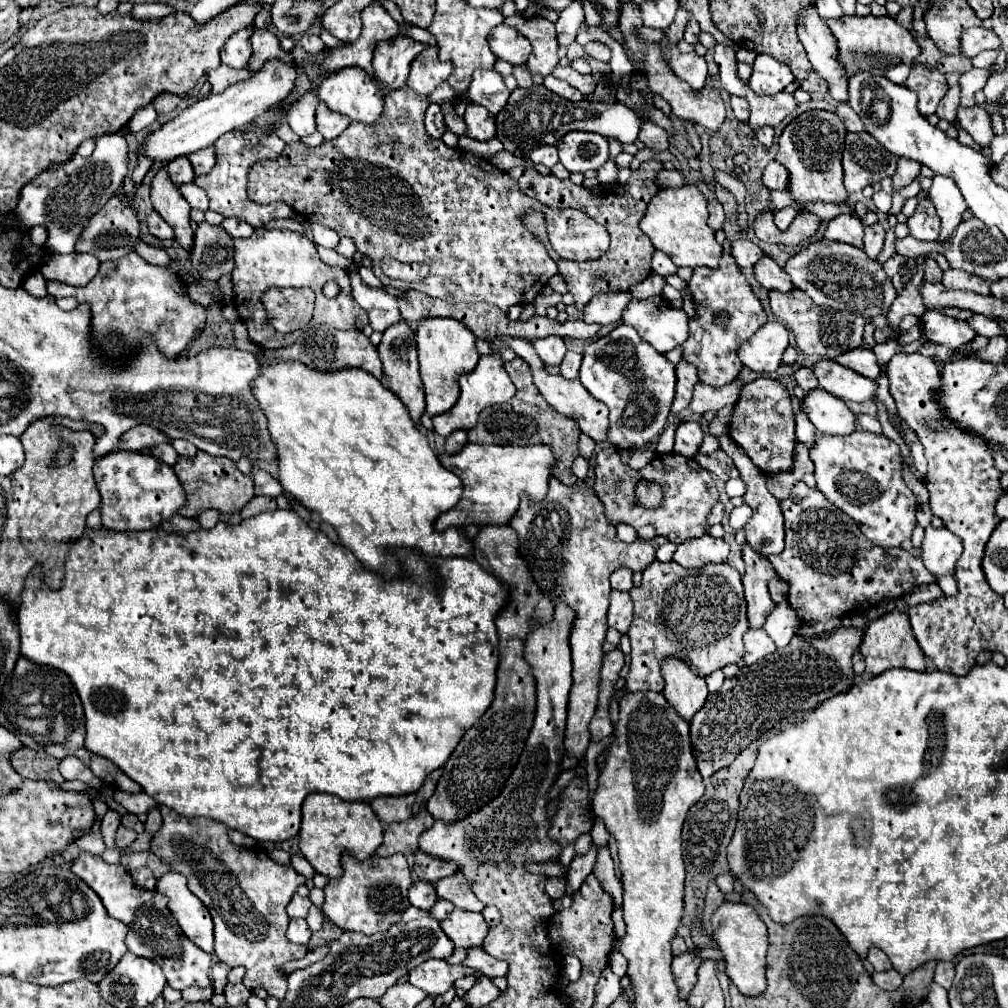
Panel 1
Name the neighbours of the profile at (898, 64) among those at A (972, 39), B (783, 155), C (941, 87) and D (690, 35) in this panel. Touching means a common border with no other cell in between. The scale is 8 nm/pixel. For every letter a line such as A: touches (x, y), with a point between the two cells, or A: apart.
A: apart
B: apart
C: touches (909, 72)
D: apart

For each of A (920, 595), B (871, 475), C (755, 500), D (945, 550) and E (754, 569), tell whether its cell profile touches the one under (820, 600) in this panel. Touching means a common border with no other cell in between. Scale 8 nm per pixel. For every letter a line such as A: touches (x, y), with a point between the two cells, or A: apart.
A: touches (918, 586)
B: touches (837, 506)
C: touches (776, 555)
D: touches (925, 565)
E: touches (772, 565)

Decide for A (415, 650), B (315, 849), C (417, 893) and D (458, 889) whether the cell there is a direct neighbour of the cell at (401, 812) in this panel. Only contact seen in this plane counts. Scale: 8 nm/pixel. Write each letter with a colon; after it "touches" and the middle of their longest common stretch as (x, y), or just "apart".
A: touches (392, 795)
B: touches (375, 813)
C: apart
D: apart

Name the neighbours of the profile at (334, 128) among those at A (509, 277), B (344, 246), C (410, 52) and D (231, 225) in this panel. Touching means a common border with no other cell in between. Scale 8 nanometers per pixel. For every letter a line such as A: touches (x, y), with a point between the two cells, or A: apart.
A: touches (339, 135)
B: apart
C: apart
D: apart

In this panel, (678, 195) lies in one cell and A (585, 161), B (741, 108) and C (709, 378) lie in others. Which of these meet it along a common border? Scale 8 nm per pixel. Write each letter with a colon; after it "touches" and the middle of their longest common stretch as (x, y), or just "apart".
A: apart
B: apart
C: touches (706, 266)

